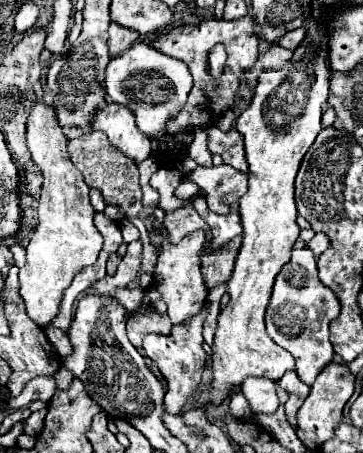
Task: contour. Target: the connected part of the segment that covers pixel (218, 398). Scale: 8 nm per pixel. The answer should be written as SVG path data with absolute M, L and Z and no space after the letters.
M307 22L307 38L301 42L301 46L295 50L289 64L285 64L281 70L265 70L259 74L259 84L255 88L251 106L237 118L237 130L243 134L245 140L245 154L249 162L249 190L239 200L239 216L243 224L243 244L239 248L239 256L235 262L235 270L231 276L231 282L227 284L227 292L231 296L231 302L227 308L221 310L217 332L215 332L215 344L213 344L213 380L211 388L197 394L197 400L207 400L209 404L221 404L223 398L227 398L233 390L233 386L241 384L249 376L267 376L273 380L281 380L281 376L287 370L295 370L295 358L277 346L265 332L265 308L269 304L271 286L275 282L275 276L283 268L283 264L291 258L291 248L295 240L299 238L299 226L295 224L297 208L293 200L293 182L299 170L299 164L307 152L307 148L313 144L317 134L321 132L321 116L323 106L327 102L329 92L329 64L327 64L327 34L321 34L323 24L319 22Z

